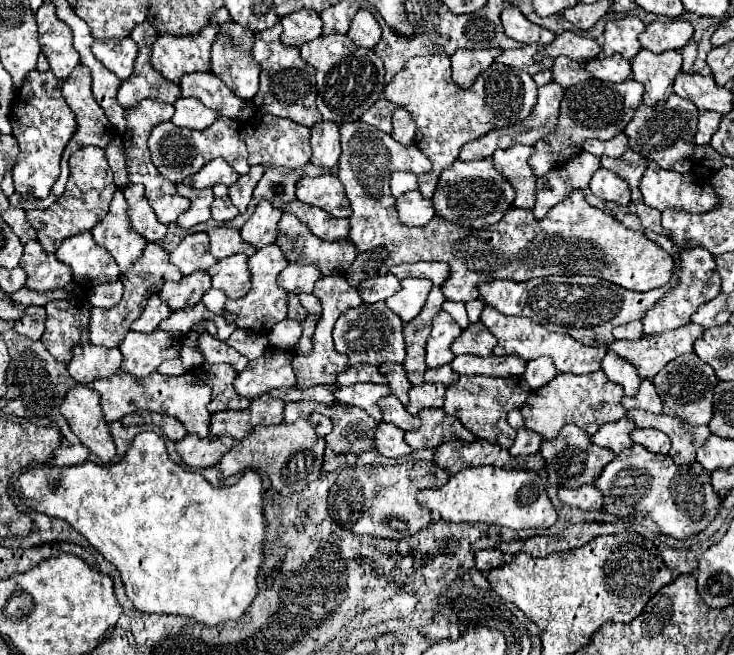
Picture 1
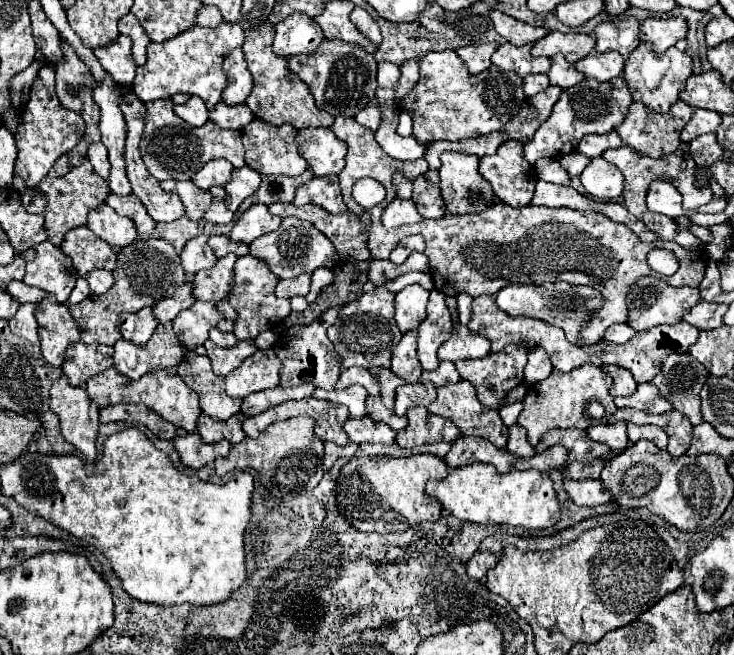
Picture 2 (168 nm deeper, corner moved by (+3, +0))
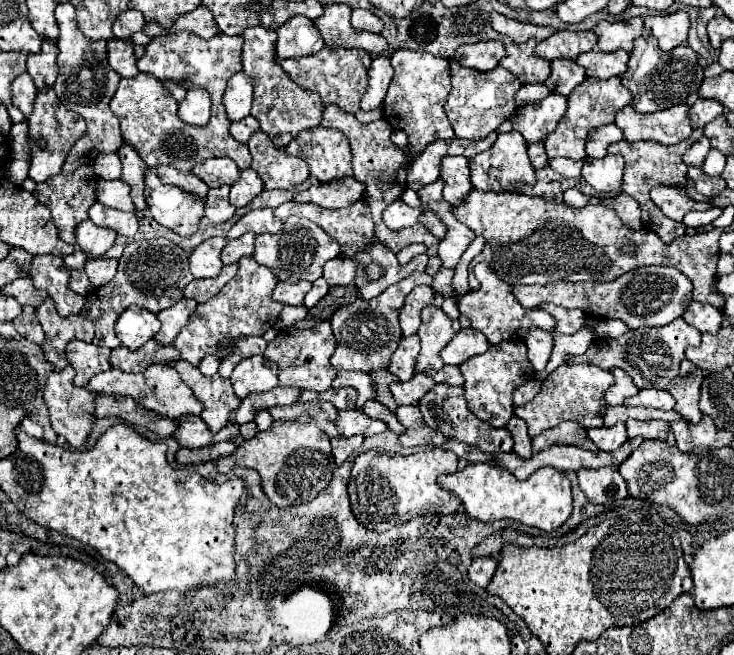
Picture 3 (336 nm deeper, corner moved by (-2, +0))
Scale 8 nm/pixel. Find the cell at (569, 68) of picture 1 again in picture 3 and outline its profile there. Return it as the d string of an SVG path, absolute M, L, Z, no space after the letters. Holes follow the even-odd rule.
M555 59L555 61L551 61L551 75L545 81L545 85L553 93L569 95L585 79L587 79L585 69L579 67L575 61L571 61L571 59Z

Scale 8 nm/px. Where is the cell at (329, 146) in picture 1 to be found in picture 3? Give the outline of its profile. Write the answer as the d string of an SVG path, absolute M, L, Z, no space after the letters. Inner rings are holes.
M311 127L301 131L287 147L289 155L301 157L319 183L351 177L351 147L347 137L337 129Z

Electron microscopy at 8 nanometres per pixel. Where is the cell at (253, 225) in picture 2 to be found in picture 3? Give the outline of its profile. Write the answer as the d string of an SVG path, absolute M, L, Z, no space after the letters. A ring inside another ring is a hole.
M253 209L245 213L227 233L229 239L239 239L243 233L253 231L253 233L277 233L281 229L283 221L273 215L271 209Z

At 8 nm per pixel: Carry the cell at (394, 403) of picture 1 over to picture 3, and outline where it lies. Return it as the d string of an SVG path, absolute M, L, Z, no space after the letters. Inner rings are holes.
M367 401L367 403L363 405L363 409L365 409L365 413L367 413L369 417L373 417L373 419L379 419L379 421L387 423L389 431L393 431L393 433L397 433L397 435L401 435L401 433L405 431L405 427L397 421L395 413L387 411L387 407L383 407L379 401Z

